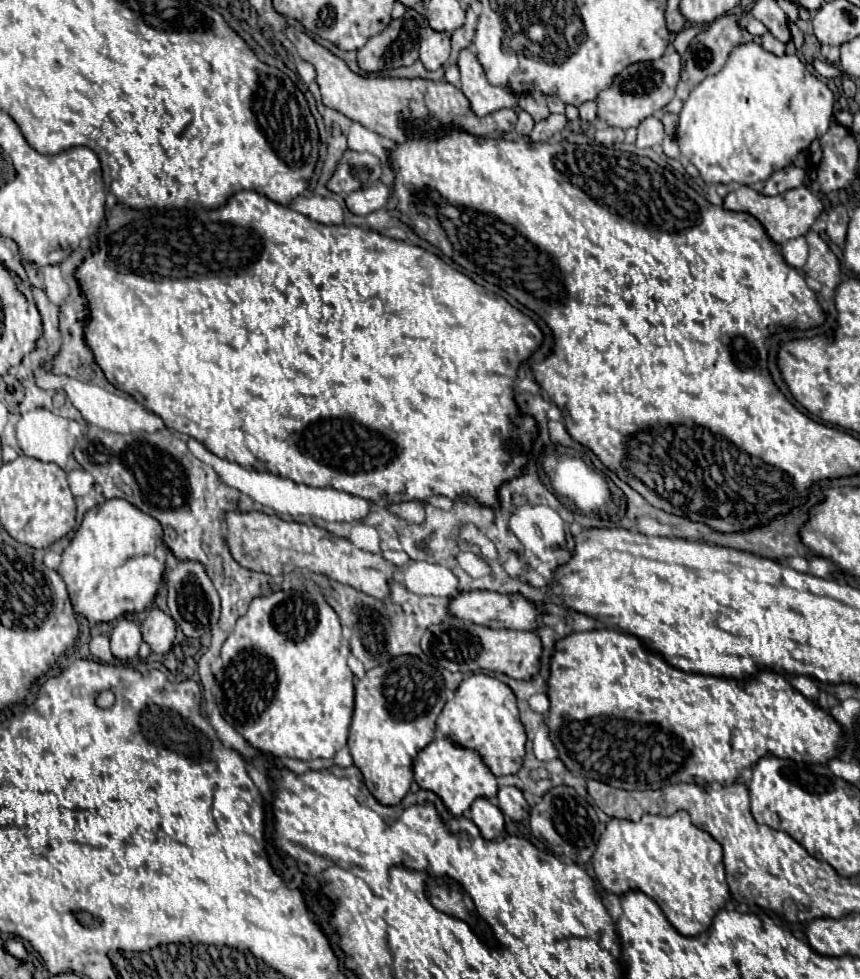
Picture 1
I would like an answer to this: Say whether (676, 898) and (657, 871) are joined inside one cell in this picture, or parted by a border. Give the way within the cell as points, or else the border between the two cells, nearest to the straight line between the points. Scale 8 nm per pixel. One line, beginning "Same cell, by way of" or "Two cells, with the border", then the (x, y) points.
Same cell, by way of (681, 887)

